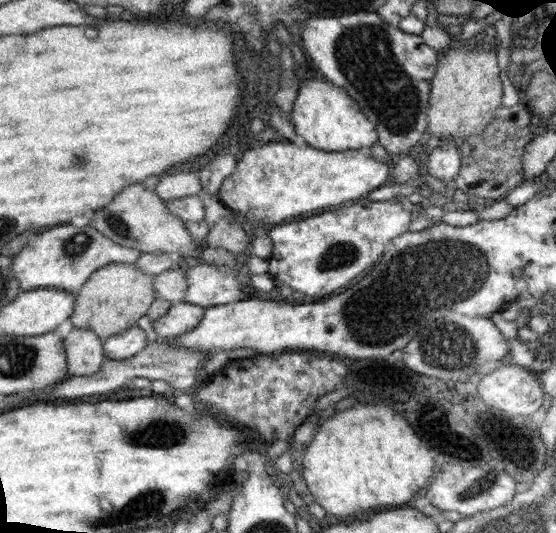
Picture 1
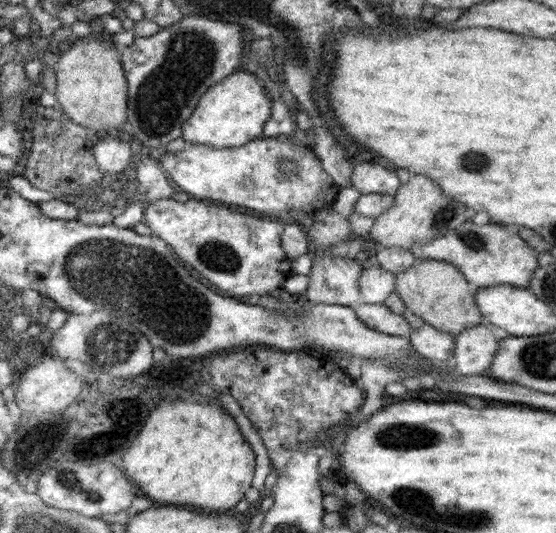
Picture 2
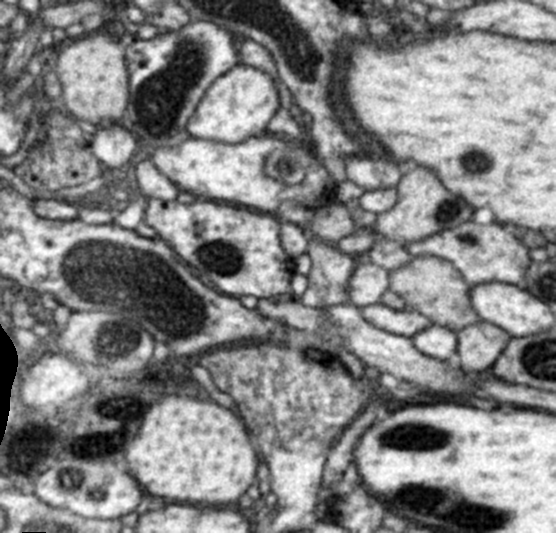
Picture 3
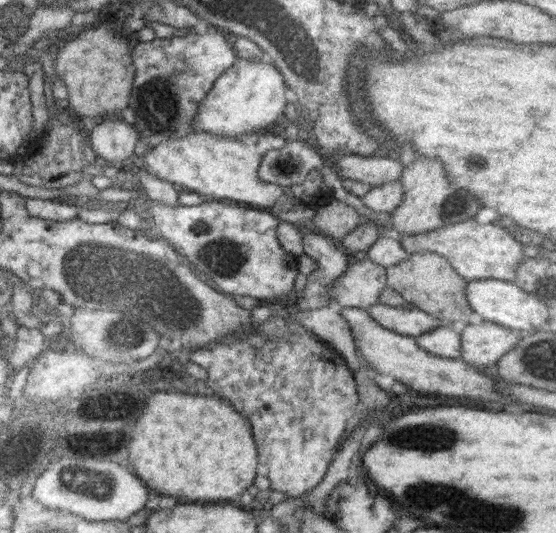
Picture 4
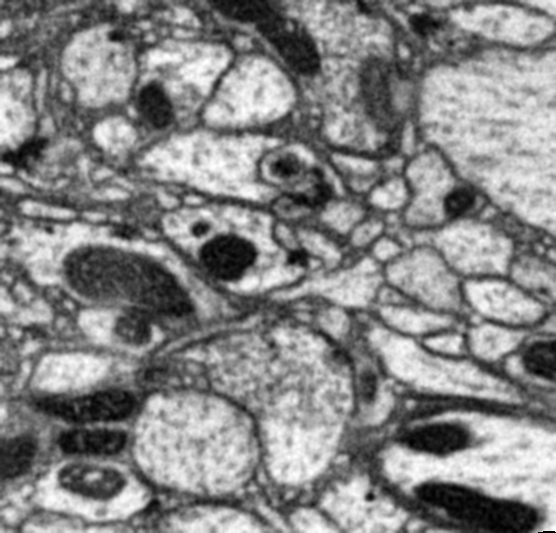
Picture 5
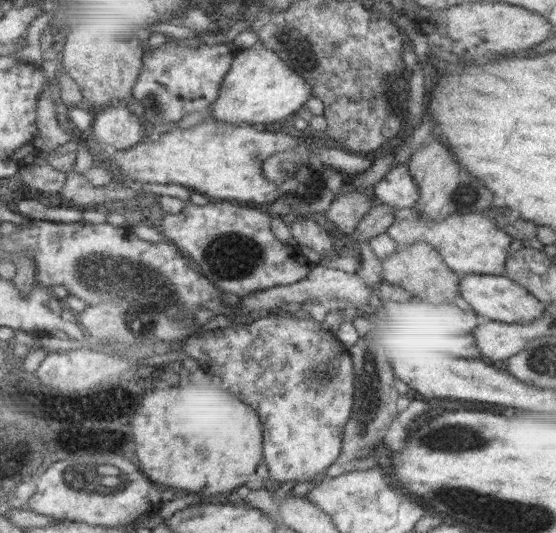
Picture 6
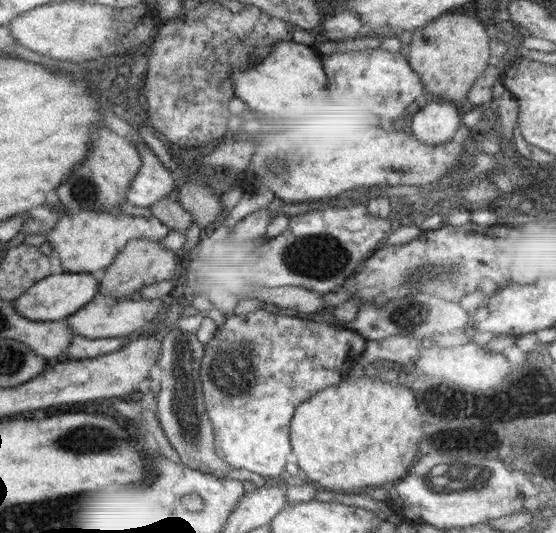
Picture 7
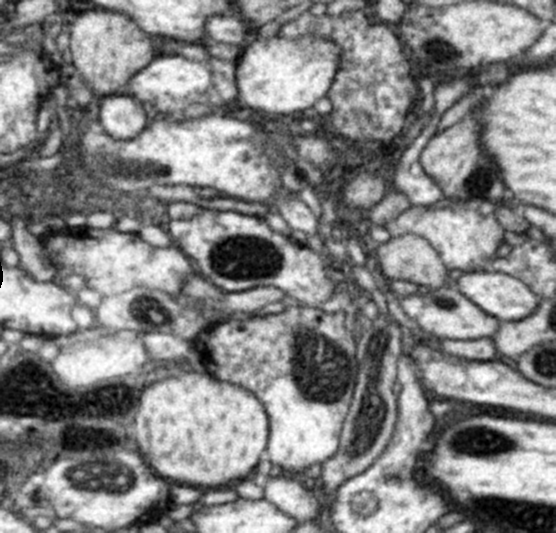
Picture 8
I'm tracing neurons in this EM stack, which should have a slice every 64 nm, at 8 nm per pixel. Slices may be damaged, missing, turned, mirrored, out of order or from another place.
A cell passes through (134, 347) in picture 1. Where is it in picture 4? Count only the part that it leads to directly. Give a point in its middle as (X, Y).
(443, 342)

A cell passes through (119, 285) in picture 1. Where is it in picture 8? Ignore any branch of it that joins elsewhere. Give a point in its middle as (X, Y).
(410, 258)

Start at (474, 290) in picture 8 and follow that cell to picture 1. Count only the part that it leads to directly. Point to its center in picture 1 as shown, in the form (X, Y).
(33, 313)

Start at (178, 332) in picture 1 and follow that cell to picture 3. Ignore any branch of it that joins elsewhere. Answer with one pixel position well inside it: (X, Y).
(406, 324)

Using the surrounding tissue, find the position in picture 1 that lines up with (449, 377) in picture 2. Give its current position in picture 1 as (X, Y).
(106, 377)

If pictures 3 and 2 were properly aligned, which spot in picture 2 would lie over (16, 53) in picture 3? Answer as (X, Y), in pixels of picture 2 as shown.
(16, 53)

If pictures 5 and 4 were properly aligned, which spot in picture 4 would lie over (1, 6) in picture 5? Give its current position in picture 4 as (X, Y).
(1, 6)

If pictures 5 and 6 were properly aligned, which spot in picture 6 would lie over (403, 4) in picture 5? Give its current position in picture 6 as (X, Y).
(403, 4)

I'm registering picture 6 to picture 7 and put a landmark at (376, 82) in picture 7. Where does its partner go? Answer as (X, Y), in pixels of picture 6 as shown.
(179, 82)

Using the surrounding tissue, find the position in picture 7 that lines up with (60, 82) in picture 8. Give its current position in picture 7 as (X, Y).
(495, 82)

